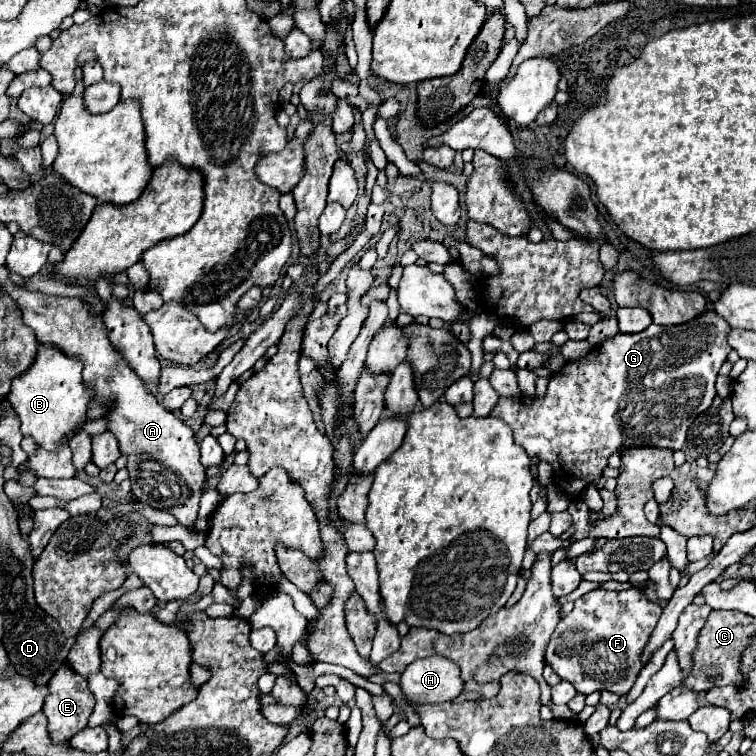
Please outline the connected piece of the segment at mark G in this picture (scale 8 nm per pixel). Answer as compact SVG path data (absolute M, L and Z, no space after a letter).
M709 308L687 324L651 324L639 334L617 334L601 346L595 346L587 356L565 362L565 366L549 380L545 398L499 398L491 416L501 418L513 428L515 442L521 444L529 456L539 456L539 460L549 462L555 474L555 486L559 486L569 498L575 498L587 484L597 482L607 466L607 456L613 452L633 446L683 448L691 422L711 406L717 394L715 378L731 352L727 342L729 330L731 326Z

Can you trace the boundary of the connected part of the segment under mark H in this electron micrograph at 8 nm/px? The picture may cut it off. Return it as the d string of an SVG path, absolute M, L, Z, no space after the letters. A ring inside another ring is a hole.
M427 656L411 662L401 674L401 690L413 704L441 704L463 690L459 666L443 656Z

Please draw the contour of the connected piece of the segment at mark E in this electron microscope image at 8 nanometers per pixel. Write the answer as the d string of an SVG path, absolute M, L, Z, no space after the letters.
M69 662L59 666L59 670L55 670L55 676L51 676L51 680L47 684L49 694L47 694L43 712L49 720L49 736L55 744L59 744L63 740L69 740L75 732L79 732L87 726L87 720L89 720L89 716L95 708L95 696L89 690L87 684L89 684L87 678L79 676L75 670L71 670Z

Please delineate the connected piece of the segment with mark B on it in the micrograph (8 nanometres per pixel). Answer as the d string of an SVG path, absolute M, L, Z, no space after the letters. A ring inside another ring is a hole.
M41 344L33 366L13 380L7 396L21 420L23 436L29 434L41 448L55 448L59 440L69 440L71 434L77 434L75 428L83 422L83 412L87 412L89 404L89 392L83 386L81 372L83 364L79 360L67 358L55 346Z

